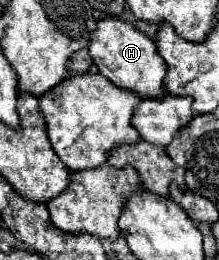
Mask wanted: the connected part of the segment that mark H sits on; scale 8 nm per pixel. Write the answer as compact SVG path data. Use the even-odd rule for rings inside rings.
M104 18L98 20L98 28L90 40L88 52L98 66L100 74L106 76L116 86L138 94L140 98L150 100L162 100L166 96L164 90L164 76L166 76L166 64L162 56L156 50L154 40L138 32L132 24L118 20L118 18Z

